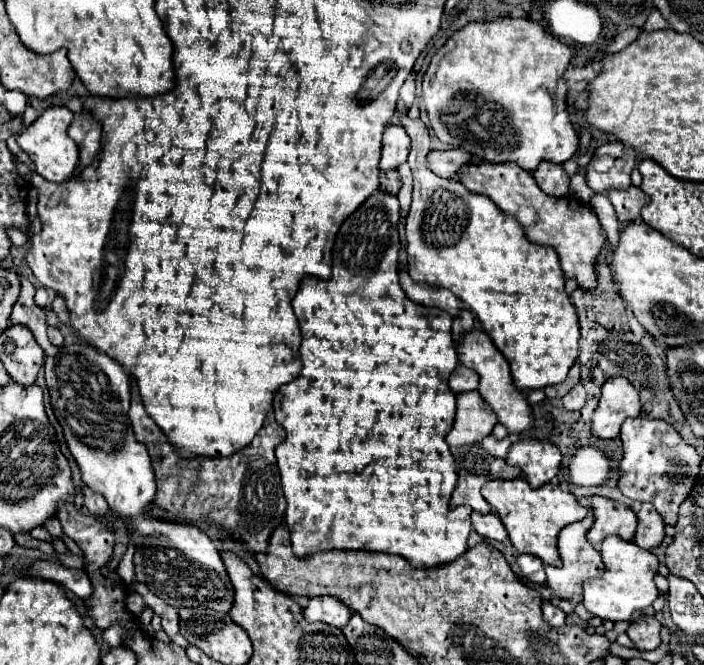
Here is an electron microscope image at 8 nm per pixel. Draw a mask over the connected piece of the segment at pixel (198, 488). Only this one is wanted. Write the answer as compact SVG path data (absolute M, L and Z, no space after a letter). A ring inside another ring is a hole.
M130 377L130 421L136 439L148 447L156 473L156 505L170 511L170 519L194 523L204 519L216 527L232 533L232 537L246 547L246 551L266 551L270 533L282 523L286 499L280 487L280 473L274 457L274 449L284 441L284 427L274 419L266 419L258 435L250 445L236 451L230 457L190 457L184 459L180 451L164 437L160 427L148 417L144 403L140 401L140 391L136 389L136 379Z

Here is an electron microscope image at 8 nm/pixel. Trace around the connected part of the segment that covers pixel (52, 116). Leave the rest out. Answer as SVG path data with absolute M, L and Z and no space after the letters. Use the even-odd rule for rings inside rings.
M48 107L16 139L20 149L28 153L32 163L38 163L36 171L48 181L54 181L54 183L66 181L72 175L72 171L76 169L76 165L78 165L78 147L68 137L68 127L70 127L72 119L74 119L74 113L70 113L70 109L66 109L66 107Z

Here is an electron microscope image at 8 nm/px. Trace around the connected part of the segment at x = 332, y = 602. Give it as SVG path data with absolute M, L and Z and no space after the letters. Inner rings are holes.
M314 597L304 609L304 617L308 623L322 621L326 625L342 629L350 621L352 611L342 601L336 601L336 597Z

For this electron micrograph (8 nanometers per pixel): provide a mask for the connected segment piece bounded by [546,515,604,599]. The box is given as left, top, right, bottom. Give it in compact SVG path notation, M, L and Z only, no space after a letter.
M588 515L586 519L566 525L560 533L558 539L558 549L560 549L560 557L562 557L562 567L556 569L552 565L546 565L546 585L548 589L560 597L560 599L572 599L572 597L580 597L582 595L582 583L600 577L600 573L604 573L604 563L600 553L586 541L586 531L592 525L592 515Z

